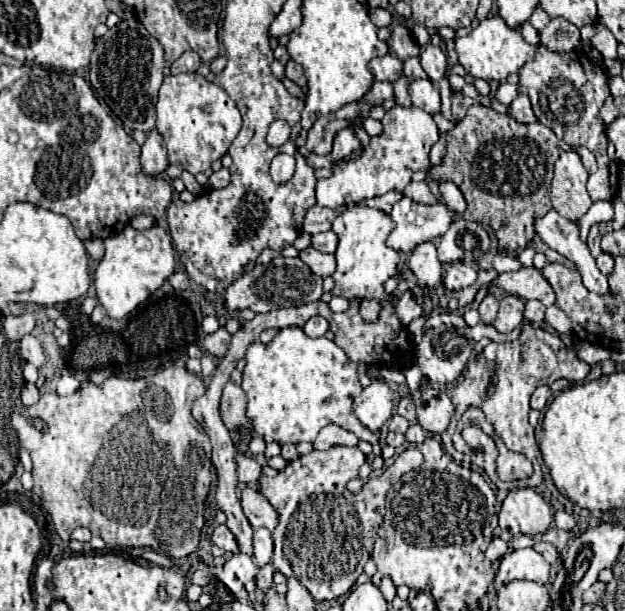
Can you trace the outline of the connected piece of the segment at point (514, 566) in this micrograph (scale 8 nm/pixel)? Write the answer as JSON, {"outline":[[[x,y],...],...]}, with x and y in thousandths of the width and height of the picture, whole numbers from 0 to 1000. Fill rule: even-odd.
{"outline":[[[835,897],[835,900],[816,900],[803,910],[794,946],[805,956],[819,953],[822,946],[874,956],[877,936],[880,923],[867,913],[867,907],[861,907],[854,897]]]}

